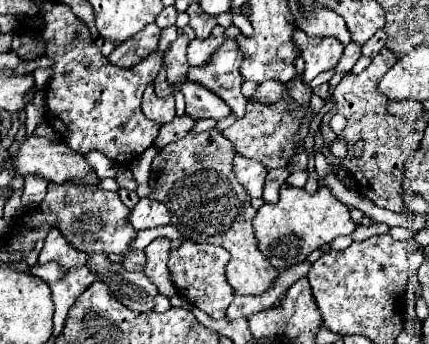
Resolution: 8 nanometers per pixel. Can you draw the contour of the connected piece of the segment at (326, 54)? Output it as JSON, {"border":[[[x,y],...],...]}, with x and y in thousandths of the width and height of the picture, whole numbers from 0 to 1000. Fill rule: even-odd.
{"border":[[[697,81],[683,93],[683,128],[711,174],[706,238],[725,238],[739,215],[776,203],[800,157],[800,128],[781,110],[720,110]]]}

